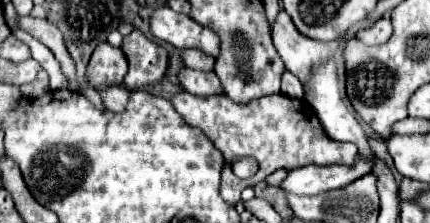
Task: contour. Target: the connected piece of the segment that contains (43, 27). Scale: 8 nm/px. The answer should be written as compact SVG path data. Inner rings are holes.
M31 16L19 18L19 28L29 32L33 38L41 40L55 54L55 58L61 64L63 74L67 76L69 90L81 92L83 88L81 88L81 84L77 82L77 76L75 76L75 62L71 62L71 56L67 54L67 46L63 42L63 34L59 34L59 28L55 24L51 24L49 20L39 20L39 18L31 18Z

